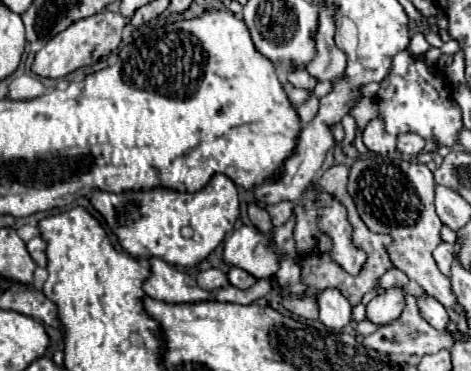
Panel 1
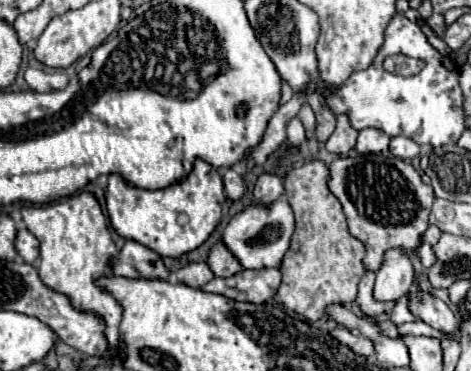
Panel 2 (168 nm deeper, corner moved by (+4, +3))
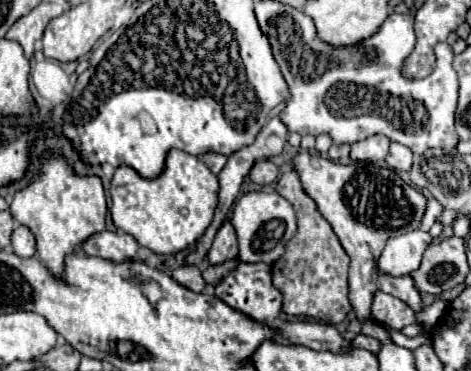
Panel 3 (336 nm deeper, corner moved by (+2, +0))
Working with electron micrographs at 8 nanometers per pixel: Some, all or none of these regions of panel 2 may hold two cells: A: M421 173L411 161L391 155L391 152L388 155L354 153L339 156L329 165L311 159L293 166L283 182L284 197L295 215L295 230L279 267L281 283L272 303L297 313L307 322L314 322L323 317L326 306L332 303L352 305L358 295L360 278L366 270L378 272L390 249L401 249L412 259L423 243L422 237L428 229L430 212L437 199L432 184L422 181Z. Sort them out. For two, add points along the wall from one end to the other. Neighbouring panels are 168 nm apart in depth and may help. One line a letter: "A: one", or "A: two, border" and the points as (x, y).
A: two, border (329, 165), (327, 186), (342, 207), (347, 229), (365, 247), (362, 262), (366, 269)

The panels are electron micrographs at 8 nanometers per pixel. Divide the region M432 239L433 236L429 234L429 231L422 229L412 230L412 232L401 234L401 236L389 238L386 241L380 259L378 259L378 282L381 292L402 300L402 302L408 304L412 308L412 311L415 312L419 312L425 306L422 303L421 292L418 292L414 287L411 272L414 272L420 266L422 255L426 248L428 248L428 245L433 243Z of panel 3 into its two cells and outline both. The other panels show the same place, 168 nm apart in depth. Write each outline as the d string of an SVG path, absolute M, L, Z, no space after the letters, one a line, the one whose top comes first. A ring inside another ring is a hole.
M422 229L412 230L401 236L389 238L378 259L379 273L391 276L411 275L420 266L422 255L433 236Z
M379 273L379 289L396 299L408 304L412 311L419 312L425 308L421 298L421 292L414 287L411 275L391 276L387 273Z

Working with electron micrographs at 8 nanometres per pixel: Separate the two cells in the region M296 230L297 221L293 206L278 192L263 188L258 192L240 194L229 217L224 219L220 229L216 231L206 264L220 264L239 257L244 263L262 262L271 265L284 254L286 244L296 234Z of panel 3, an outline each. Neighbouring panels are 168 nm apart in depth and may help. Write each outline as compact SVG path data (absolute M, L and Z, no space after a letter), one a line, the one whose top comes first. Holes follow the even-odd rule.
M266 188L258 192L240 194L238 201L233 204L229 220L234 225L239 244L238 257L241 262L255 264L262 262L271 265L278 260L284 251L286 244L293 238L297 230L296 214L292 204L280 196L278 192Z
M229 217L224 219L220 229L216 231L213 244L208 251L206 264L220 264L231 258L237 258L239 244L234 225Z

